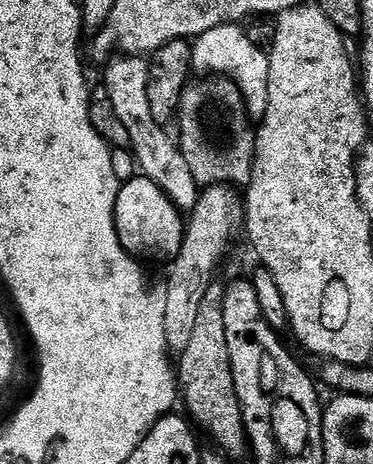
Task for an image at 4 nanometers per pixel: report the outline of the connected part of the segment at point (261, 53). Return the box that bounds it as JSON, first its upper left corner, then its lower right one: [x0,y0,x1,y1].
[192,23,270,120]

